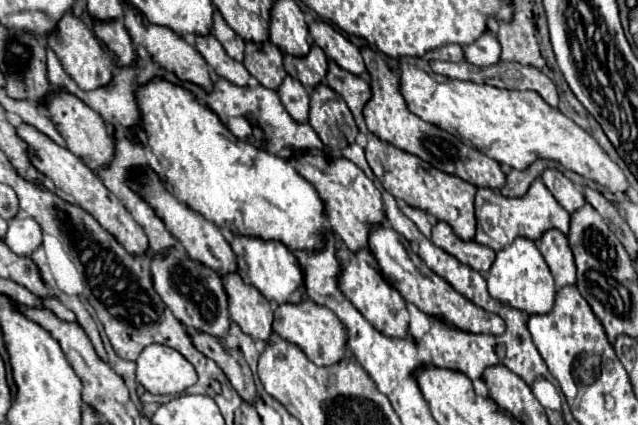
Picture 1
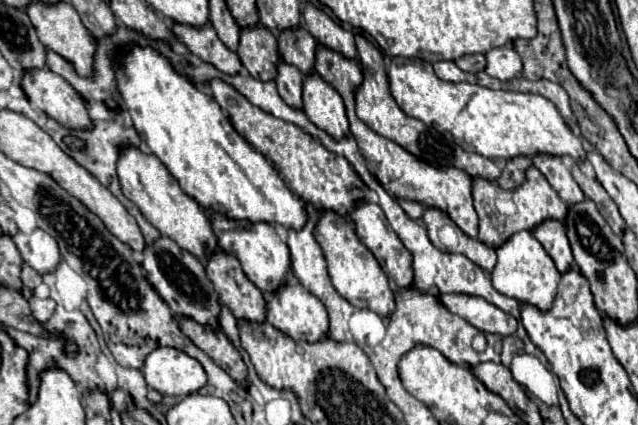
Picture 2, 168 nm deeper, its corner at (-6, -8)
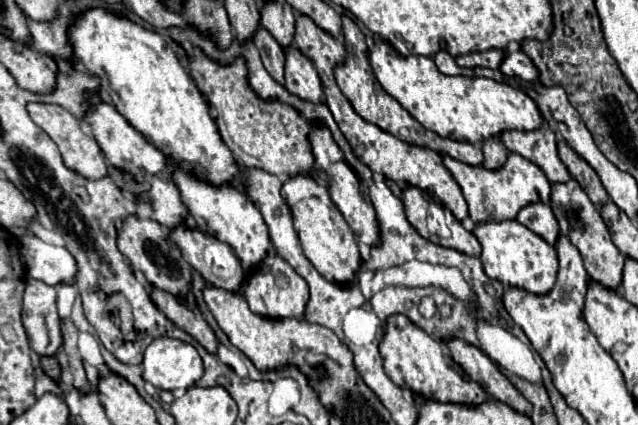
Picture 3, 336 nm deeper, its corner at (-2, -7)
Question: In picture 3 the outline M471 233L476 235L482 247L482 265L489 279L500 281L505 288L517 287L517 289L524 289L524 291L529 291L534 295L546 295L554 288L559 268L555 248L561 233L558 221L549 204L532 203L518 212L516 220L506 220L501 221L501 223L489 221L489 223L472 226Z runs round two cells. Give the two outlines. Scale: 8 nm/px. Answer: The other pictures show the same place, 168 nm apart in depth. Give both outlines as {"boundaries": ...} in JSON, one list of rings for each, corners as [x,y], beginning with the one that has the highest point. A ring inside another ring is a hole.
{"boundaries":[[[[532,203],[518,212],[516,220],[518,223],[528,227],[548,243],[556,248],[556,243],[560,238],[558,221],[554,216],[551,206],[547,203]]],[[[515,220],[489,221],[471,227],[482,247],[481,260],[489,279],[500,281],[505,288],[517,287],[534,295],[546,295],[554,288],[559,268],[556,249],[528,227]]]]}

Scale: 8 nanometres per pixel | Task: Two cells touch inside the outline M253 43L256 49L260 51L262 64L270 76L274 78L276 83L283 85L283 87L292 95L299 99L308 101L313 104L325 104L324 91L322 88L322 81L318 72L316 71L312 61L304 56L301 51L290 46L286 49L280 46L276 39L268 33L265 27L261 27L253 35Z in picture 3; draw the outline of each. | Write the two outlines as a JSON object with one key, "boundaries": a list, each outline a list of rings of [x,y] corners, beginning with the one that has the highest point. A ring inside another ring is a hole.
{"boundaries":[[[[261,27],[253,35],[253,43],[260,51],[262,64],[276,83],[283,85],[285,82],[285,54],[284,48],[280,46],[276,39],[268,33],[265,27]]],[[[290,46],[284,49],[284,88],[299,99],[313,104],[325,104],[322,81],[312,61]]]]}

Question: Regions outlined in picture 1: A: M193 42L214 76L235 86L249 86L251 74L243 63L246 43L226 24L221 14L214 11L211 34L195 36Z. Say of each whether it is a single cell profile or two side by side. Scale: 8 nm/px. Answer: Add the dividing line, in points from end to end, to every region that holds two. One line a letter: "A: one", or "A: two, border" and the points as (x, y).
A: two, border (211, 32), (223, 49), (231, 57), (242, 63)

